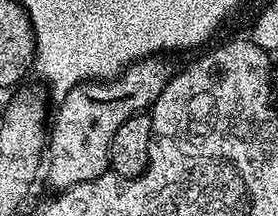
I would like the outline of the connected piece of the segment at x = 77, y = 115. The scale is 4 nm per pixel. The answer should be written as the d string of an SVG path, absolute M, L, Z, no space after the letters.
M152 57L141 59L137 63L131 64L122 72L123 75L116 83L103 83L107 81L91 81L86 85L66 88L63 100L59 103L59 112L55 115L55 124L50 124L49 138L45 146L45 177L55 189L66 189L76 187L79 183L84 183L90 179L96 179L108 174L111 161L111 142L113 133L121 129L124 121L129 121L129 117L146 112L165 89L165 85L173 74L173 67L166 63L166 58Z

